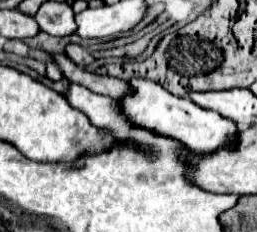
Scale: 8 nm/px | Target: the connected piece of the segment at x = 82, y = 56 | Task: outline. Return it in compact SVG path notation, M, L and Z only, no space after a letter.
M69 44L69 46L65 48L65 54L67 54L75 64L79 64L81 68L85 68L85 66L89 66L89 64L93 62L93 56L91 56L83 46L79 46L79 44Z

